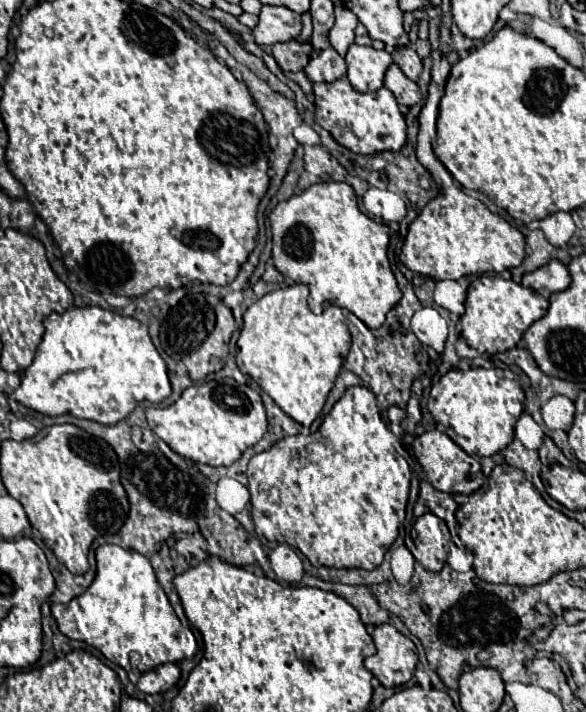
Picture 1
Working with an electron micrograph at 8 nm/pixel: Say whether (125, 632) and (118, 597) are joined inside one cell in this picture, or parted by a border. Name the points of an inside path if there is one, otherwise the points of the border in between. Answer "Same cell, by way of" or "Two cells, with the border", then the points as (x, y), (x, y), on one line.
Same cell, by way of (124, 624), (123, 608)

